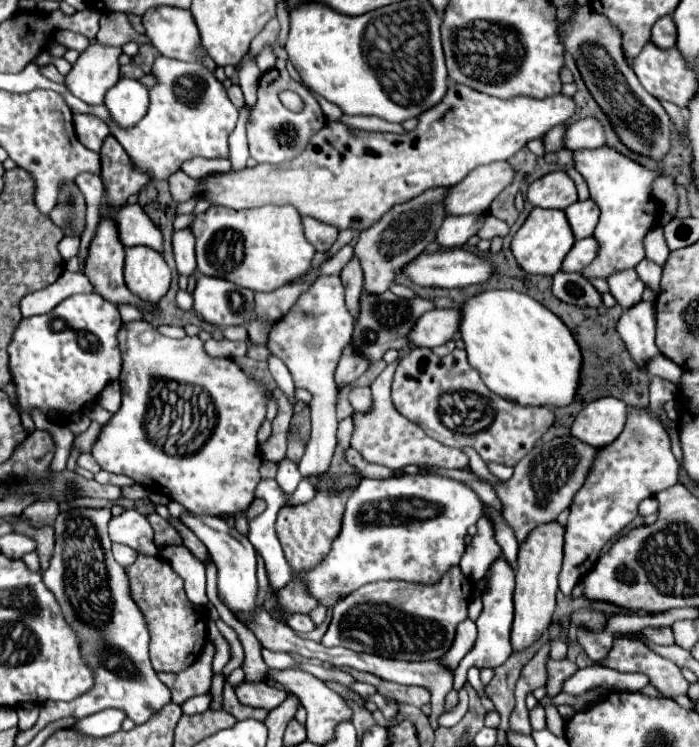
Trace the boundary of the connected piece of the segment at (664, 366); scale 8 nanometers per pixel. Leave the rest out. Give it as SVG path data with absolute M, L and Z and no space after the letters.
M659 354L655 360L649 360L649 362L645 364L645 372L647 372L649 376L661 376L661 378L667 378L667 380L671 380L673 384L677 384L683 370L681 370L677 364L673 364L671 360L667 360L663 354Z

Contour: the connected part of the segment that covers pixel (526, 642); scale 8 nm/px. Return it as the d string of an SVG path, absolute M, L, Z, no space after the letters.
M559 522L539 524L531 530L531 536L519 546L517 558L517 588L515 588L515 622L511 632L513 650L523 650L531 646L541 632L551 624L551 614L555 610L557 576L563 562L563 536L565 528Z

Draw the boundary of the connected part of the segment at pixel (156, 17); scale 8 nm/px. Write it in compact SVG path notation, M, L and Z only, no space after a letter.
M159 6L143 14L145 34L151 38L153 46L167 58L175 60L200 61L211 72L217 64L209 56L198 57L195 52L201 46L201 36L191 10Z

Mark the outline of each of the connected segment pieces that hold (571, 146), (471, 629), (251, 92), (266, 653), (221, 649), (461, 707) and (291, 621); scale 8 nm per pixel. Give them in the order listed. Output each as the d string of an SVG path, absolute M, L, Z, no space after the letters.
M585 118L585 120L577 120L575 124L571 124L563 136L563 144L567 150L575 152L579 148L599 148L605 144L605 136L603 136L603 128L601 122L595 118Z
M463 620L457 628L457 636L447 652L447 656L443 656L439 660L439 664L447 670L455 670L459 666L459 662L463 660L463 656L473 648L477 638L477 626L473 624L473 620Z
M247 52L243 62L241 62L241 68L239 68L239 86L245 94L245 106L253 108L255 100L257 100L257 82L261 78L261 72L253 60L253 56Z
M261 648L261 656L263 656L263 660L265 660L265 664L269 668L277 668L277 670L281 670L281 668L293 668L297 664L291 658L291 654L285 654L285 652L271 652L267 648Z
M209 622L207 630L209 630L211 644L215 646L213 672L215 672L215 674L223 674L223 666L225 666L225 664L227 664L227 660L229 660L229 644L227 644L227 640L225 640L225 638L219 634L219 630L217 630L215 622Z
M461 688L458 692L459 701L456 707L451 711L443 713L439 717L439 725L441 727L452 727L456 725L466 714L468 710L468 693L465 692L465 688Z
M291 614L287 618L287 626L291 630L295 630L295 632L311 632L311 630L315 630L315 624L309 622L309 616L305 616L305 614Z

